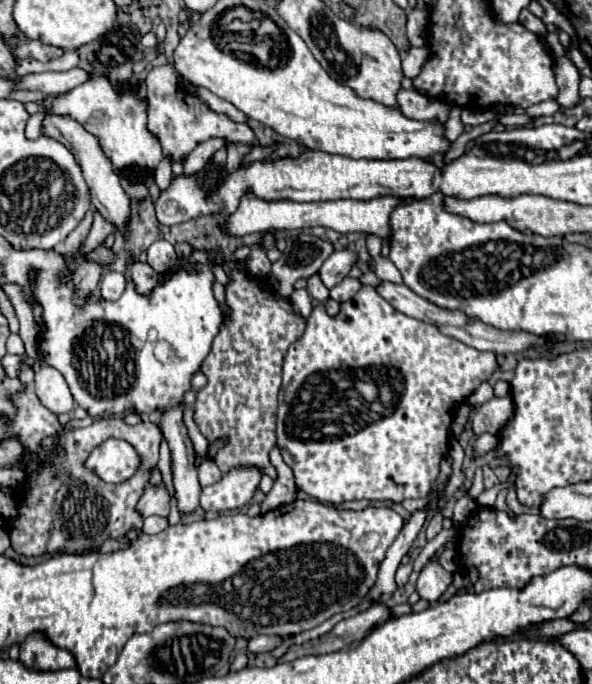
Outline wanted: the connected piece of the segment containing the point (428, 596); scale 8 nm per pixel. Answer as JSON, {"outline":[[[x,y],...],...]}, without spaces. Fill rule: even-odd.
{"outline":[[[429,560],[417,578],[417,592],[421,598],[429,602],[437,602],[451,582],[453,576],[439,562]]]}

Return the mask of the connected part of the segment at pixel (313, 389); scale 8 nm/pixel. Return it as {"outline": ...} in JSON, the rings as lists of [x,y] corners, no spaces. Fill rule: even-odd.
{"outline":[[[361,286],[361,290],[347,302],[341,302],[341,310],[337,316],[329,316],[325,312],[323,304],[315,304],[311,316],[307,318],[307,326],[303,336],[293,342],[285,354],[283,362],[283,384],[279,390],[279,412],[277,412],[277,446],[281,450],[283,460],[291,466],[295,474],[295,484],[305,494],[317,498],[319,502],[339,504],[345,500],[391,500],[391,502],[403,502],[405,498],[423,498],[431,492],[435,478],[439,474],[439,462],[449,452],[449,424],[453,420],[453,410],[469,394],[477,390],[477,386],[483,380],[489,380],[491,374],[497,368],[495,354],[479,352],[471,346],[465,346],[463,342],[445,336],[439,332],[437,326],[427,324],[423,320],[405,316],[397,312],[387,300],[383,300],[373,286]],[[359,382],[371,382],[377,388],[377,398],[373,402],[363,400],[363,394],[357,390],[355,384]]]}

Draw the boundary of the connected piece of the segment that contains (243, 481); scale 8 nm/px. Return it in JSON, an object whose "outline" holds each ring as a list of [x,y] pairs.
{"outline":[[[233,468],[227,474],[223,474],[223,480],[219,480],[217,484],[203,488],[201,500],[199,500],[201,508],[205,512],[219,512],[219,514],[227,512],[227,510],[237,510],[251,502],[253,492],[257,490],[259,482],[261,482],[261,472],[257,468]]]}

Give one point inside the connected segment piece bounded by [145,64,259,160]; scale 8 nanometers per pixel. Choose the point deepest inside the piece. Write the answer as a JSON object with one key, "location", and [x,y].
{"location":[180,121]}

